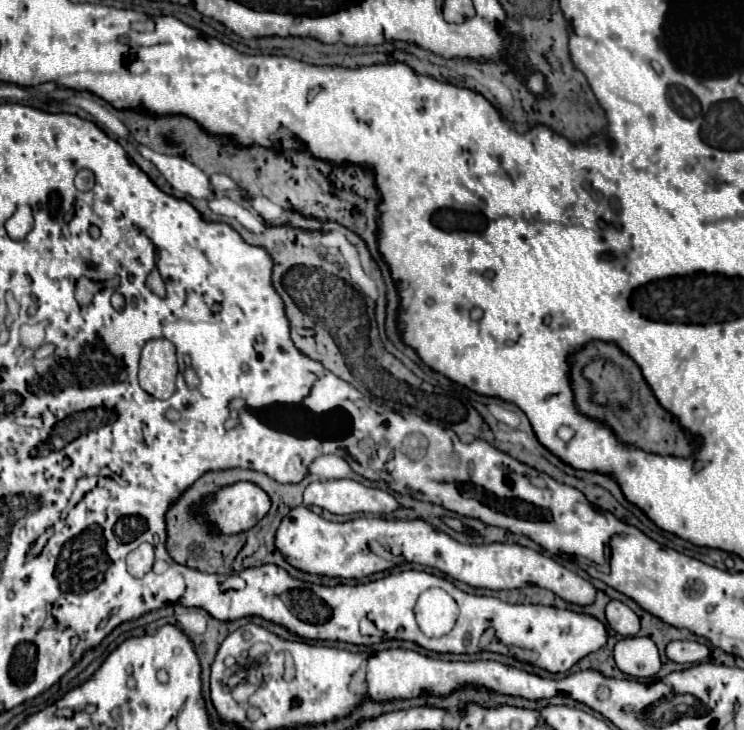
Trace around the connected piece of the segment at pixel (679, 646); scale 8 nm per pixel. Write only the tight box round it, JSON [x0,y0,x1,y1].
[666,641,710,665]

